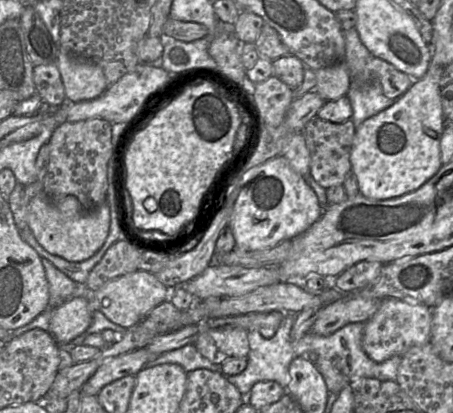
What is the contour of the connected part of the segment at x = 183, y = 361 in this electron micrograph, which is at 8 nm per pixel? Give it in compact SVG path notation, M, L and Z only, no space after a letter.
M193 344L165 352L148 362L146 366L174 363L180 365L187 373L195 369L208 369L222 374L221 365L214 364L202 356Z

